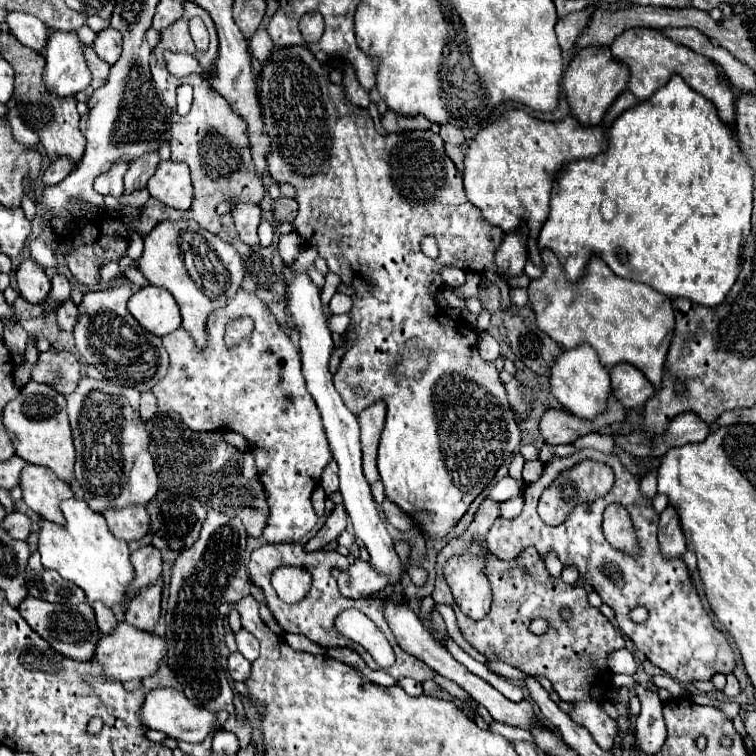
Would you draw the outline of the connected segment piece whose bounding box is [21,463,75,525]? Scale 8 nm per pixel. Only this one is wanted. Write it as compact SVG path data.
M25 465L21 473L23 501L43 519L63 525L63 513L59 509L63 499L71 499L75 493L67 481L61 481L47 467Z

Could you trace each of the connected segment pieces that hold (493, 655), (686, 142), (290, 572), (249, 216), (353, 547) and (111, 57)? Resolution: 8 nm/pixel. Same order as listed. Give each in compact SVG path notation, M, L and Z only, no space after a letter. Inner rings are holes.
M483 499L467 531L451 539L439 551L437 567L435 567L437 581L431 597L435 601L441 601L453 607L457 615L457 625L463 637L487 659L505 661L525 673L547 677L553 683L553 689L557 691L561 701L567 701L573 705L573 711L569 713L569 717L575 723L583 725L593 735L595 743L601 749L611 749L619 729L617 729L617 723L603 711L603 697L611 689L611 675L613 675L607 665L607 657L609 653L623 649L625 641L623 641L623 635L611 625L611 621L597 607L589 605L587 591L583 589L581 581L577 581L575 585L569 585L569 583L563 583L561 577L551 577L547 573L545 561L539 557L539 551L535 547L527 547L523 549L523 553L519 553L515 561L499 561L495 557L489 559L487 575L493 589L493 605L487 617L475 621L465 613L461 613L461 609L453 603L451 591L443 577L443 565L457 551L463 551L471 541L487 533L493 521L501 515L499 505L501 505L499 501ZM563 609L571 611L571 617L567 621L561 617ZM537 617L543 617L549 623L543 635L535 635L529 631L531 621Z
M673 75L671 81L661 87L659 91L655 91L653 97L637 103L633 109L627 109L623 115L619 115L615 119L615 123L607 129L607 137L609 137L609 145L607 151L591 159L580 159L567 163L563 173L557 179L555 189L551 191L551 211L547 221L543 223L543 229L539 233L539 250L549 249L555 253L555 257L559 259L559 263L563 265L565 277L571 283L581 281L581 277L585 275L585 269L589 265L589 259L593 255L599 255L619 277L631 279L631 281L639 281L645 285L651 285L653 289L657 289L659 293L667 295L667 297L685 297L691 299L697 305L703 307L715 307L719 305L727 293L731 291L739 271L741 271L741 253L743 253L743 245L745 239L749 235L751 229L751 209L753 209L753 171L747 165L747 159L743 157L741 149L739 149L739 141L737 135L719 119L715 105L705 99L703 95L695 93L679 75Z
M279 567L271 575L273 589L277 595L287 603L301 601L309 589L311 589L311 575L305 569L293 569L293 567Z
M233 201L233 203L235 203L235 209L231 211L231 215L233 215L233 221L235 221L241 241L251 247L259 245L257 227L259 227L261 215L263 215L261 207L253 205L253 203L241 203L241 201Z
M345 531L345 533L343 533L337 541L339 541L339 545L341 545L341 547L345 547L351 555L355 555L355 557L359 555L359 545L357 545L357 539L355 539L349 531Z
M103 29L97 33L97 39L93 43L95 53L107 61L109 65L115 65L115 61L121 57L121 37L115 29Z

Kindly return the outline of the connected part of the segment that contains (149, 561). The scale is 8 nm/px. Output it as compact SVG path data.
M145 545L131 553L131 563L135 567L135 581L133 581L133 595L131 595L131 599L133 599L141 587L153 585L159 579L161 571L163 571L161 569L161 565L163 565L161 551L157 551L153 545Z

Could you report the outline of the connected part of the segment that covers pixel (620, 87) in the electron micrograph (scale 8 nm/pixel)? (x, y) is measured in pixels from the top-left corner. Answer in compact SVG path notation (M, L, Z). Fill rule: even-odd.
M609 47L603 49L581 49L573 61L569 63L565 77L563 77L563 89L569 101L569 107L573 115L583 123L583 125L599 125L603 121L605 111L609 105L615 101L619 93L627 89L629 81L629 69L623 61L615 59L609 51Z

